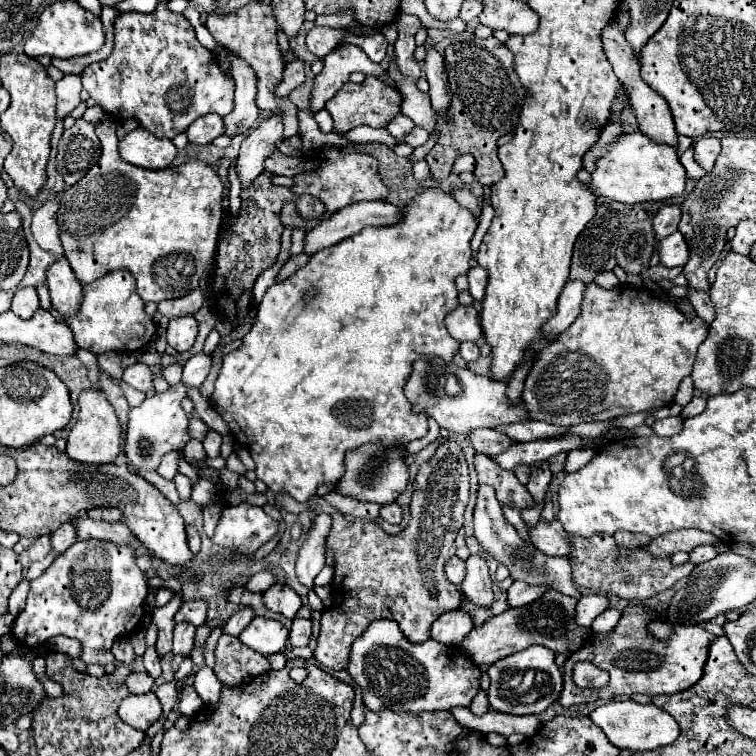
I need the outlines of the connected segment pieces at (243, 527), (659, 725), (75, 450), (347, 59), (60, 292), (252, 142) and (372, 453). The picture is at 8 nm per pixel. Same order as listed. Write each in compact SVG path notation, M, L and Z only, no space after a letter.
M243 503L239 507L223 509L215 527L213 543L225 549L239 549L241 553L255 553L261 545L271 541L277 531L279 525L267 517L261 507Z
M609 701L601 707L597 707L593 713L589 713L593 723L601 727L607 735L607 739L619 747L619 749L631 749L631 751L651 751L651 749L661 749L671 745L679 737L679 727L677 721L671 719L667 711L661 711L653 703L649 705L639 705L633 701Z
M87 389L87 391L83 391L79 395L77 423L69 431L67 455L71 459L75 459L75 461L81 461L81 463L93 463L93 465L113 463L117 459L121 441L123 441L123 431L121 431L121 425L119 425L119 419L115 415L113 407L105 399L105 393L101 389Z
M351 43L335 47L335 51L329 53L323 61L325 61L325 69L319 75L315 75L313 101L311 101L313 113L325 107L325 101L331 99L341 89L341 85L349 81L351 73L361 71L363 75L375 75L375 77L385 75L381 65L371 63L365 51Z
M65 257L57 259L53 267L49 267L47 287L51 293L51 305L61 315L77 315L77 307L81 307L81 291L83 285L73 275Z
M273 111L241 145L239 155L239 177L241 185L247 187L259 173L263 173L263 161L273 153L277 141L283 137L283 113Z
M381 441L365 443L345 453L343 467L345 467L343 477L333 485L333 493L337 495L353 497L357 501L367 501L367 503L389 505L397 501L397 497L403 495L407 489L409 467L405 457L405 445L385 445Z

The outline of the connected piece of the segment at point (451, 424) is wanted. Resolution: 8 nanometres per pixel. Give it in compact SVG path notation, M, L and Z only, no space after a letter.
M437 357L413 361L411 375L405 383L405 397L411 401L413 413L423 413L425 417L435 419L439 427L447 429L451 435L471 435L475 429L531 421L523 401L521 407L509 407L509 399L505 399L505 383L491 381L467 367L457 367Z

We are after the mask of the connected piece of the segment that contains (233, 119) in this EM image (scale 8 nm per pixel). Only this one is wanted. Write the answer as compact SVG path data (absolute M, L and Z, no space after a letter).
M227 51L231 69L229 75L235 81L235 109L225 115L225 133L227 135L239 135L245 129L249 129L257 115L257 75L253 75L253 71L249 71L249 67L245 67L243 59L237 59L237 55L233 55L233 51Z

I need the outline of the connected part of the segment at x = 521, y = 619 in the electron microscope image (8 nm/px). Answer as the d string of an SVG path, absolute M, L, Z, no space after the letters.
M547 591L533 603L521 607L521 609L507 609L501 615L495 615L487 619L481 627L475 627L465 639L463 639L463 651L469 655L469 659L479 665L491 665L511 653L517 653L521 649L527 649L531 645L543 645L551 649L555 655L573 655L579 651L579 647L589 639L591 629L581 627L575 621L575 607L577 601L573 597L567 597L559 591Z

